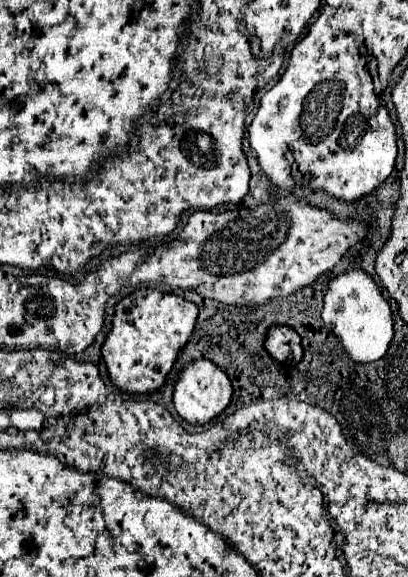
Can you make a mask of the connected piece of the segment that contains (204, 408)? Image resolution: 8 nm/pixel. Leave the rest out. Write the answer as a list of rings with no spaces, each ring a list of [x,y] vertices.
[[[195,359],[187,367],[183,367],[177,373],[177,381],[173,385],[173,403],[177,413],[187,421],[187,423],[197,423],[205,425],[213,417],[217,417],[231,401],[233,387],[229,377],[209,359]]]

